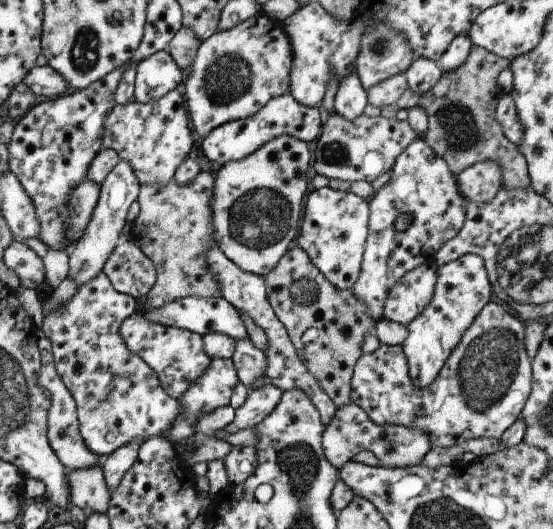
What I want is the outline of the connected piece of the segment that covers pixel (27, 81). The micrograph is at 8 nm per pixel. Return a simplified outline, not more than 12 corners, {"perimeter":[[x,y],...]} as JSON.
{"perimeter":[[47,65],[31,67],[22,82],[40,99],[70,91]]}

